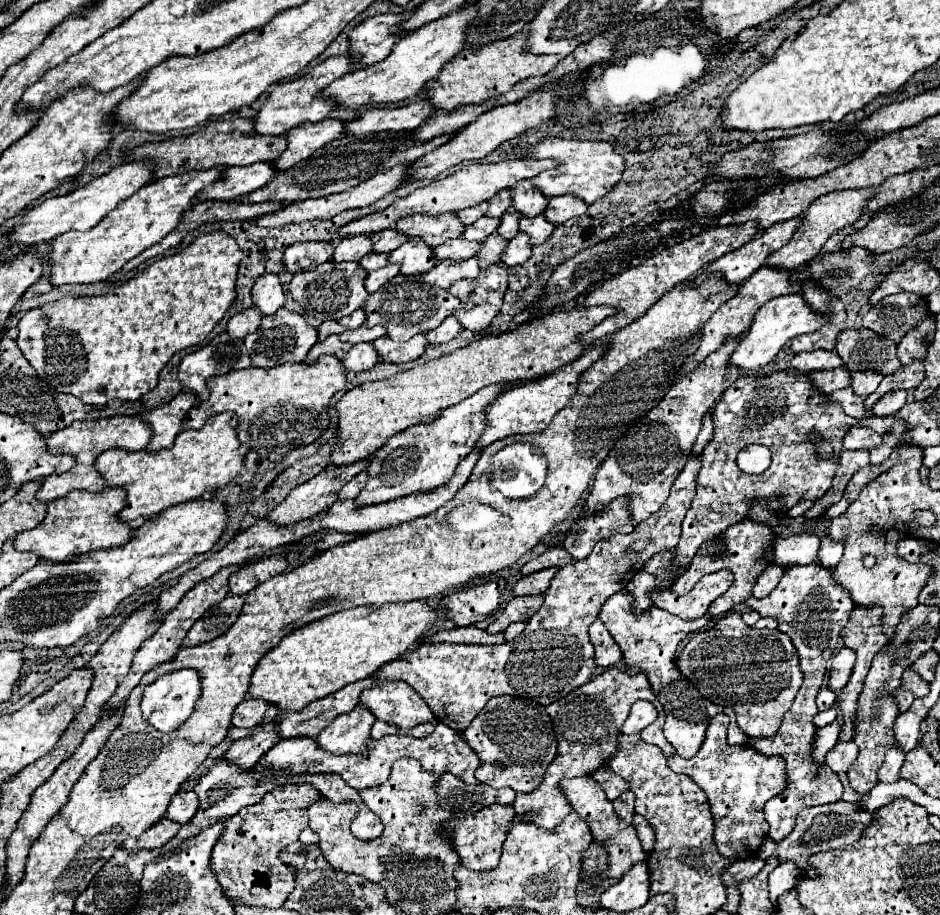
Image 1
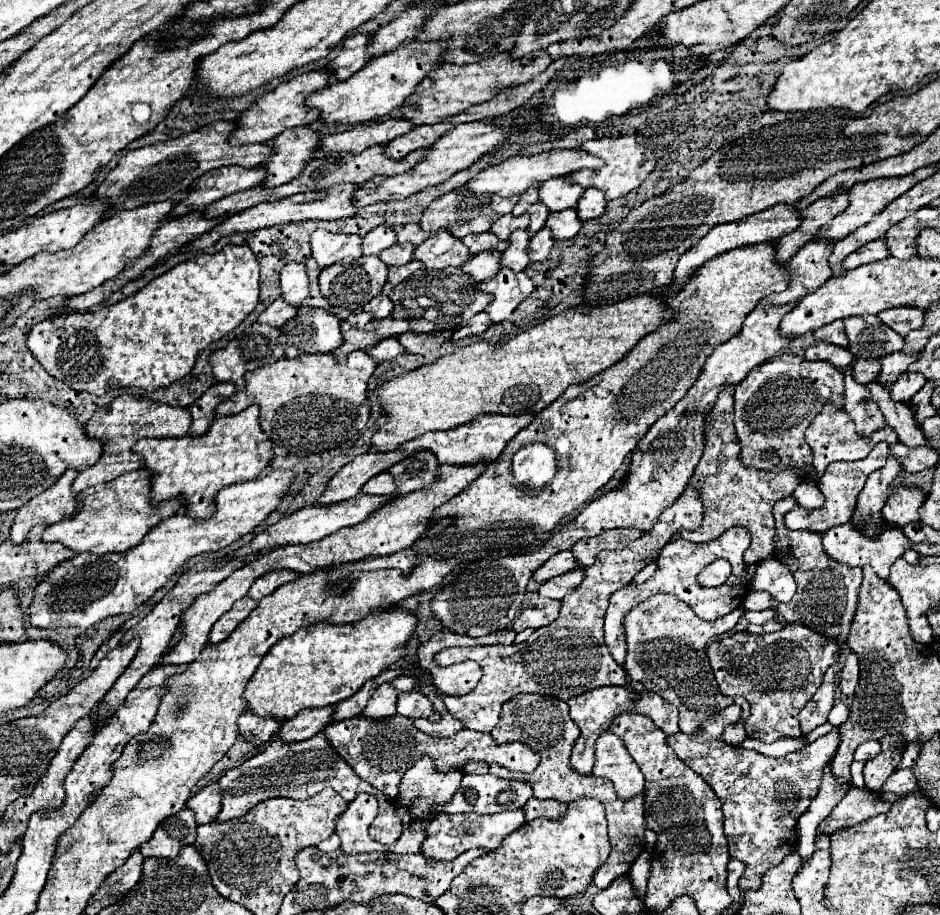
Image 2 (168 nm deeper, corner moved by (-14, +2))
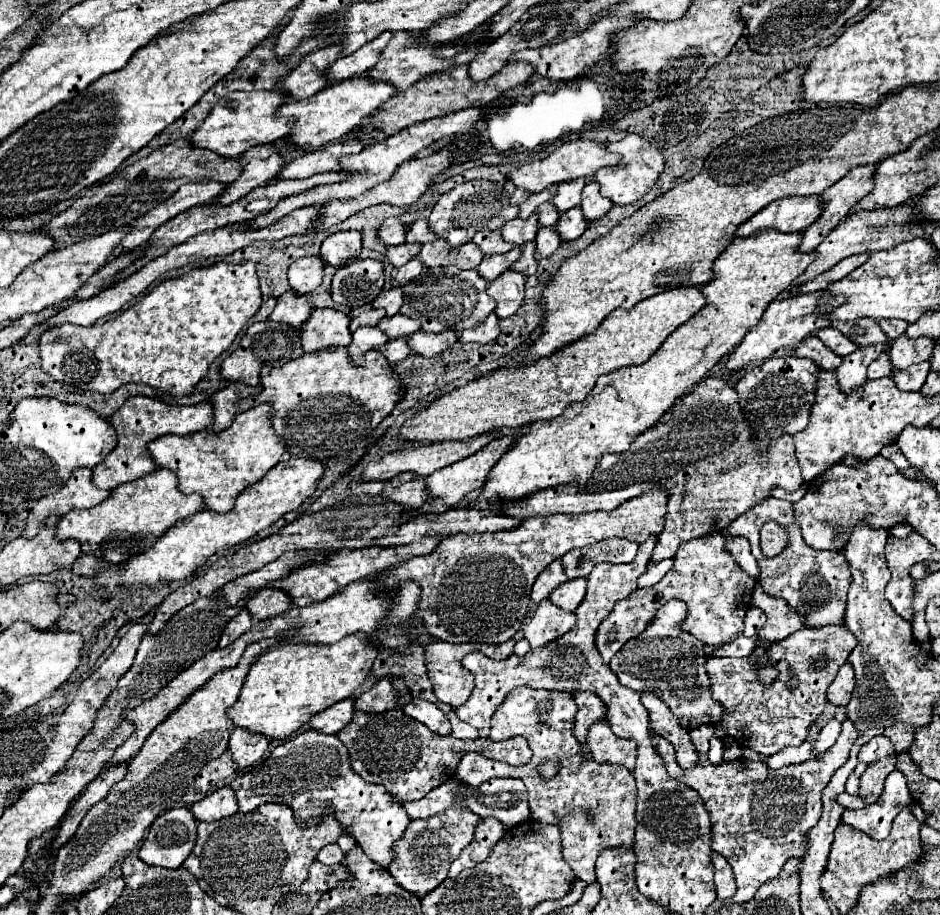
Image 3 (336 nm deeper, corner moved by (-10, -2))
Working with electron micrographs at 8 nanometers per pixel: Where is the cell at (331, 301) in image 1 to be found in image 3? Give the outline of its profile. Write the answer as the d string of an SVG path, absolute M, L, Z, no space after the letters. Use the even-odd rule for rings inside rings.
M356 259L338 269L332 281L332 299L344 307L372 303L384 285L384 265L376 259Z

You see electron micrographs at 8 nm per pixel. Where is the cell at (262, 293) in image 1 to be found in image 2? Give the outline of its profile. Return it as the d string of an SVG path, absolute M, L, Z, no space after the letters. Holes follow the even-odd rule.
M288 263L280 273L282 299L288 305L300 305L308 297L308 275L304 263Z

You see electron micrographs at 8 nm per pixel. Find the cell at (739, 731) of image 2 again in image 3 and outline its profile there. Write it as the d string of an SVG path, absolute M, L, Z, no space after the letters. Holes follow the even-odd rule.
M668 601L666 605L660 607L658 615L654 617L654 621L648 625L646 633L634 637L632 641L628 641L610 661L610 669L614 671L614 675L618 677L618 681L634 691L652 691L656 693L674 713L674 717L680 721L680 725L684 729L696 729L702 723L712 723L716 725L722 719L722 705L718 705L718 701L714 701L710 697L710 679L706 675L706 657L704 657L704 645L690 633L680 631L680 623L686 619L686 605L682 601Z

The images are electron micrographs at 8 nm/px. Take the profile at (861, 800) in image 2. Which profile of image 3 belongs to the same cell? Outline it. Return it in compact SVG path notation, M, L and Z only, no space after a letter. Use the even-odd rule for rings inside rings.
M895 769L886 778L880 803L868 805L858 811L844 811L842 821L850 823L854 829L866 833L868 837L880 841L888 837L894 817L910 803L912 797L906 787L906 777Z

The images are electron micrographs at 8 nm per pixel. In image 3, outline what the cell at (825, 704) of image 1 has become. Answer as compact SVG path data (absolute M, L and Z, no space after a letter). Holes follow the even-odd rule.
M832 719L826 723L826 727L820 731L818 739L814 741L814 753L816 757L820 757L822 753L826 753L826 749L830 749L830 745L834 745L834 741L838 739L840 733L840 721Z

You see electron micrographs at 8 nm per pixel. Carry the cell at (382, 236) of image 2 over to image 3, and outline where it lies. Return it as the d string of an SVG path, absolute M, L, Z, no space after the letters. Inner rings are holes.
M386 219L378 231L378 239L384 245L402 245L406 241L406 225L398 219Z

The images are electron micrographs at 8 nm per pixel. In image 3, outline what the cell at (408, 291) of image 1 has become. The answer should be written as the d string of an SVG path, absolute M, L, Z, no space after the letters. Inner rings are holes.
M440 267L440 269L426 269L424 275L416 277L414 281L402 287L404 303L400 313L418 319L422 323L422 331L440 333L446 329L464 331L474 325L486 321L490 311L496 309L494 299L486 293L488 281L482 279L476 271L460 271L458 267Z

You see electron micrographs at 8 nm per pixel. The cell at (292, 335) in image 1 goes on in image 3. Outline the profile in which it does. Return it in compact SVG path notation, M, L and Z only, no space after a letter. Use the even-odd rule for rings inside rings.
M314 309L310 319L302 325L304 351L318 351L332 345L350 345L350 317L336 309Z

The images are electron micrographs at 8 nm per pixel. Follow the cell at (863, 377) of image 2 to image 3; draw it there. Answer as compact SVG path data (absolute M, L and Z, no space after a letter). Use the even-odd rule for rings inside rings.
M882 353L870 367L868 367L868 379L882 379L882 377L892 377L894 367L890 365L888 353Z

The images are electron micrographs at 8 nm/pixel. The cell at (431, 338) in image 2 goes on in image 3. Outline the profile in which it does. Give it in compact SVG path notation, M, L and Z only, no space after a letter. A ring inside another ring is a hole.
M416 331L408 337L410 349L422 357L436 357L442 351L450 349L456 341L458 341L458 335L454 331L442 331L442 333Z

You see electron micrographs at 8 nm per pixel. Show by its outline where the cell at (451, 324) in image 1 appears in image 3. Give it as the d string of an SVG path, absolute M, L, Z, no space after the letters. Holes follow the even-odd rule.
M490 313L488 319L474 327L474 329L466 329L460 333L460 341L462 343L490 343L494 341L498 335L500 335L500 327L498 327L498 315L496 313Z

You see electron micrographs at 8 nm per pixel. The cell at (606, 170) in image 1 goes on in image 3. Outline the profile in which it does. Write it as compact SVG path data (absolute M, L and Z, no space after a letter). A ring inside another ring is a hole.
M628 135L618 143L608 143L606 147L614 153L620 153L622 161L616 167L600 169L594 175L594 181L598 181L602 185L602 197L608 197L616 205L630 205L654 187L660 173L664 171L666 161L658 149L654 149L646 139L642 139L638 135Z

